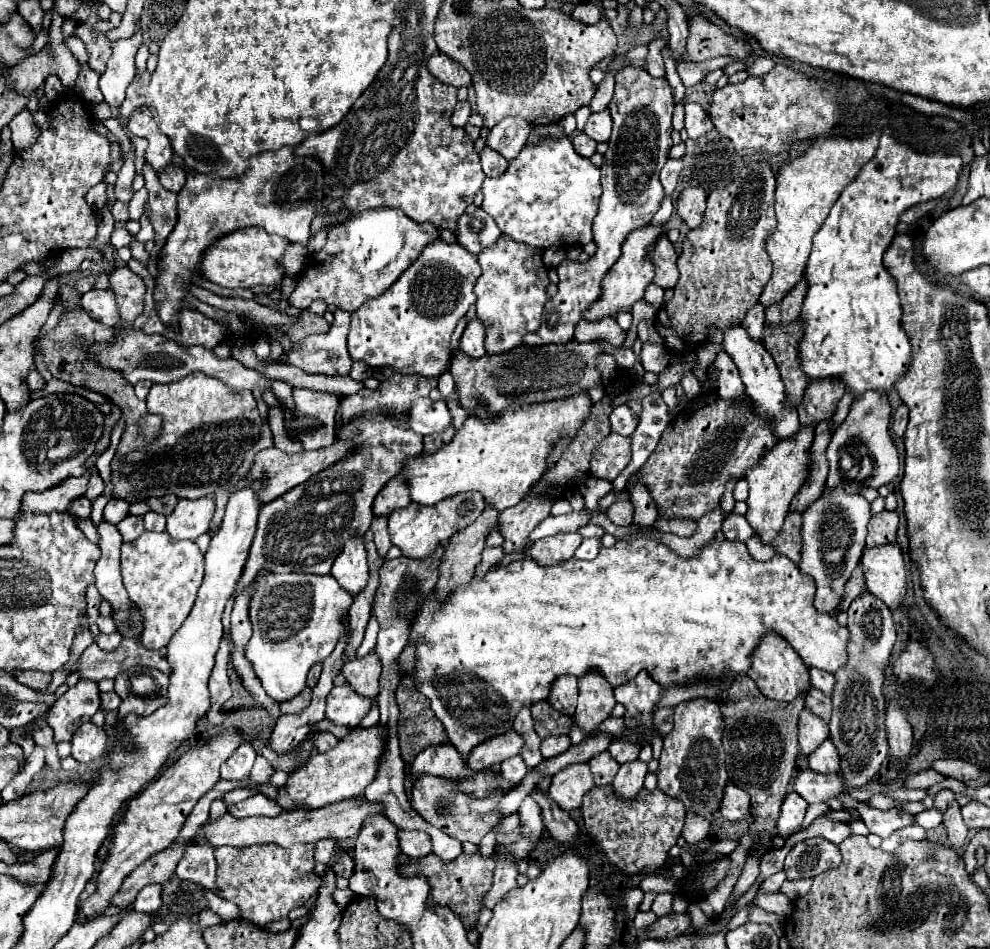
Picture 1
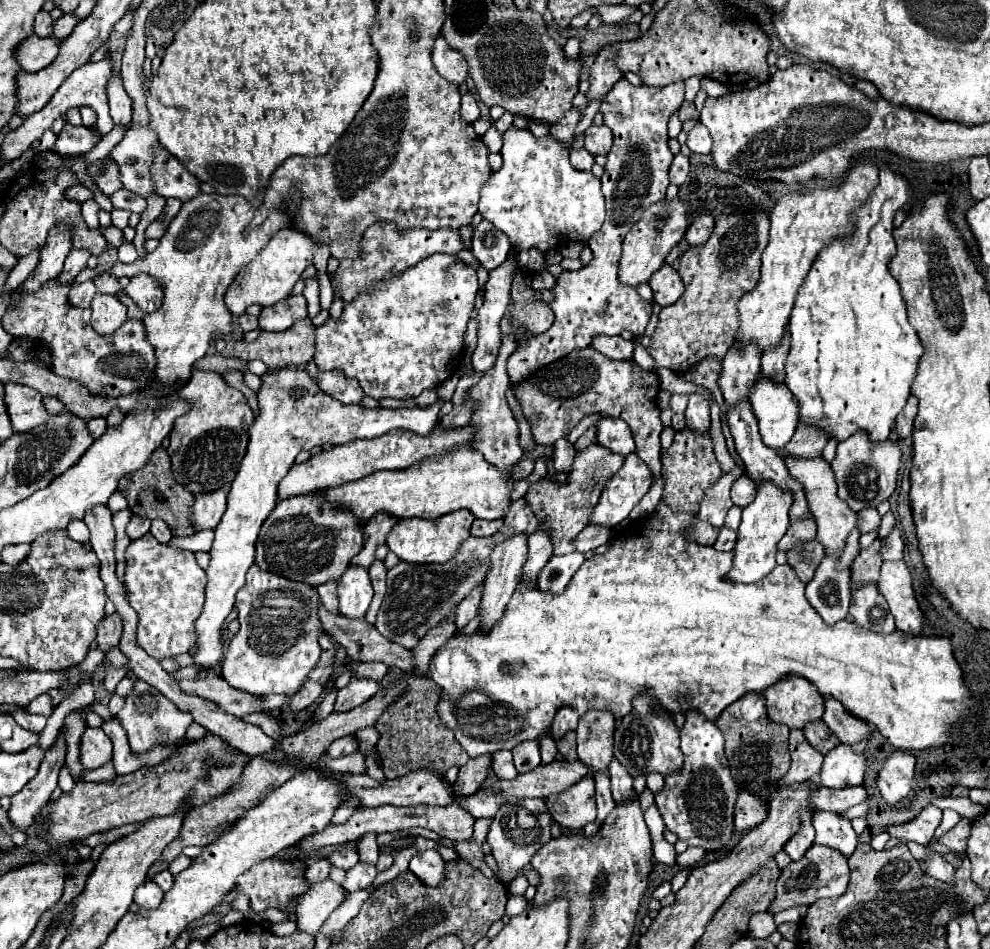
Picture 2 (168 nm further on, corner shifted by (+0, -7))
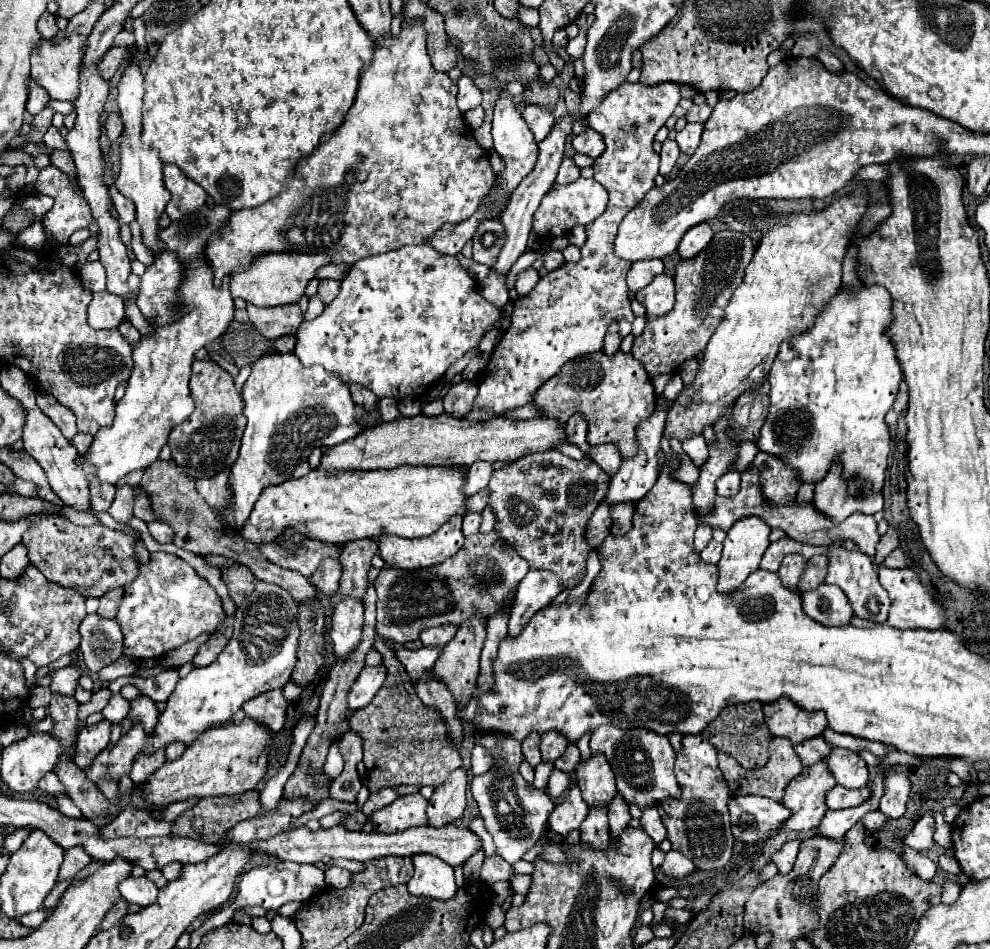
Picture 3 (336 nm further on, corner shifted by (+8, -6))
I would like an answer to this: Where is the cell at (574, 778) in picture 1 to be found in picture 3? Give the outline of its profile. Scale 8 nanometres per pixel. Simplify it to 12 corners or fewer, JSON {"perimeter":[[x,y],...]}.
{"perimeter":[[573,786],[551,812],[549,826],[567,836],[585,820],[589,808]]}

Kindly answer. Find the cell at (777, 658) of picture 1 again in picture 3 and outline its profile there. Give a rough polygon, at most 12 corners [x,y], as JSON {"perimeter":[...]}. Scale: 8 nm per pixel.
{"perimeter":[[785,698],[765,704],[771,734],[791,744],[827,728],[823,712],[805,712]]}

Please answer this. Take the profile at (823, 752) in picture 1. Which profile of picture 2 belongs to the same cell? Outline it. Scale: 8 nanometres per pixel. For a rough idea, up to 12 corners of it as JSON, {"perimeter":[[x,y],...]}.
{"perimeter":[[851,745],[825,755],[819,779],[825,787],[861,785],[865,755]]}

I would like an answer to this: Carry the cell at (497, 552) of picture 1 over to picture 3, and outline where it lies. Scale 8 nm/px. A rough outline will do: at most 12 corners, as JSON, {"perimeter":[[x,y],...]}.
{"perimeter":[[457,626],[427,628],[421,632],[423,646],[443,648]]}

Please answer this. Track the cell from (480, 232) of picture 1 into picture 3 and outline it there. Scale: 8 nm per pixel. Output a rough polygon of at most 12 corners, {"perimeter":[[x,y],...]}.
{"perimeter":[[485,220],[473,236],[473,260],[491,268],[505,228]]}

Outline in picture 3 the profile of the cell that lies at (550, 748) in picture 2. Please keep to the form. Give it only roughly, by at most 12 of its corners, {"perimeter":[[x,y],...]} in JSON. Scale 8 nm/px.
{"perimeter":[[537,732],[523,740],[523,758],[533,768],[541,762]]}

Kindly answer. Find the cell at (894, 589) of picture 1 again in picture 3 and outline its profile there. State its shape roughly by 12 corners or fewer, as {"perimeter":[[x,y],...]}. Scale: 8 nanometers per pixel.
{"perimeter":[[881,568],[893,628],[945,628],[945,608],[911,568]]}

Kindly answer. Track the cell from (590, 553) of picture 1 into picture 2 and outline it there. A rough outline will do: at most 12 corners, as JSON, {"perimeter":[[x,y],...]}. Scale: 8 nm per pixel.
{"perimeter":[[583,553],[555,555],[543,567],[537,585],[563,591],[583,565]]}

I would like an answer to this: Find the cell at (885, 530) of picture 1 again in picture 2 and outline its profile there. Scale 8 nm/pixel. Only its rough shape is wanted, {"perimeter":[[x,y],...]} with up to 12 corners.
{"perimeter":[[895,527],[881,539],[883,561],[903,557],[903,537]]}

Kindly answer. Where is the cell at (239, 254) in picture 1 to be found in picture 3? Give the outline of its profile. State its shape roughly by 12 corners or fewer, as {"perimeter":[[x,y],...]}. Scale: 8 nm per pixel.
{"perimeter":[[265,254],[231,276],[261,308],[297,304],[327,254]]}

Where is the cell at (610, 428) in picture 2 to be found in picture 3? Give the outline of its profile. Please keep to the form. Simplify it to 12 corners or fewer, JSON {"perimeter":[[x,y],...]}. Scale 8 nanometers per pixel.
{"perimeter":[[615,444],[593,446],[587,454],[613,476],[621,466]]}

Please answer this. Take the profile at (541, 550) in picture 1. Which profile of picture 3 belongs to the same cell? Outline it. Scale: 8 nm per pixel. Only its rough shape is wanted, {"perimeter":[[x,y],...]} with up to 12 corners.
{"perimeter":[[605,500],[587,526],[587,542],[599,548],[611,532],[611,512]]}

